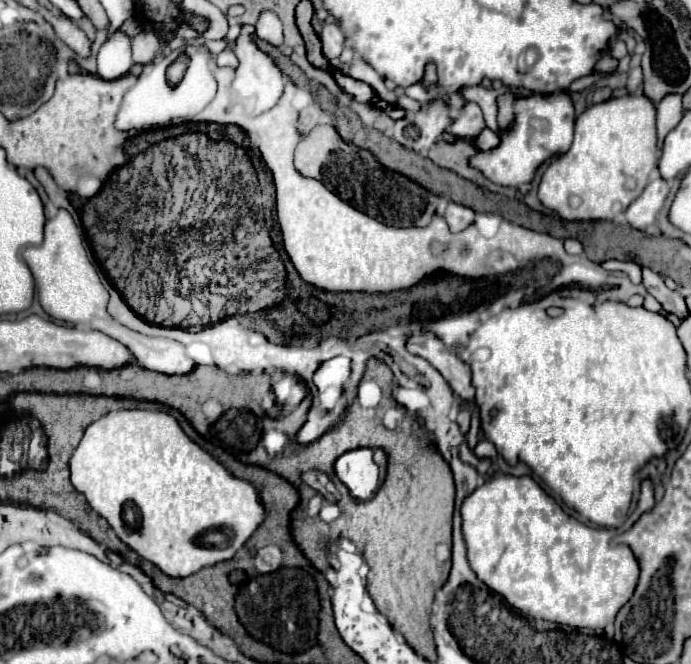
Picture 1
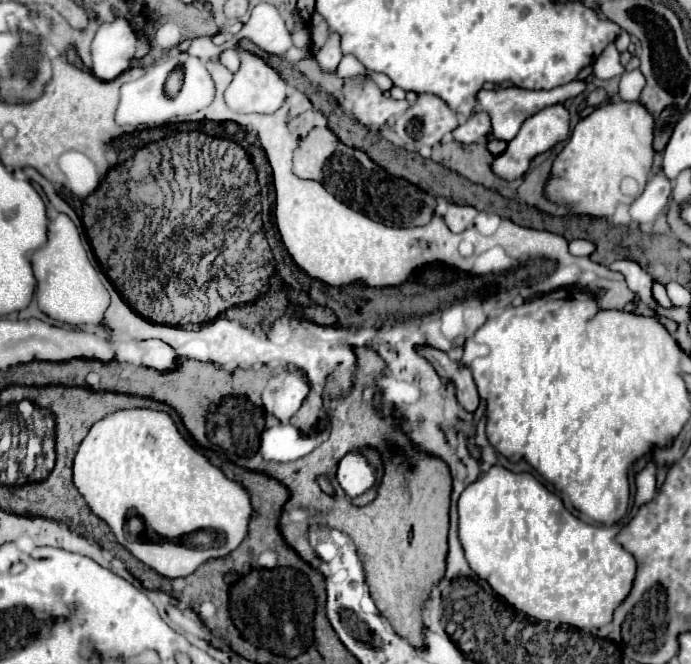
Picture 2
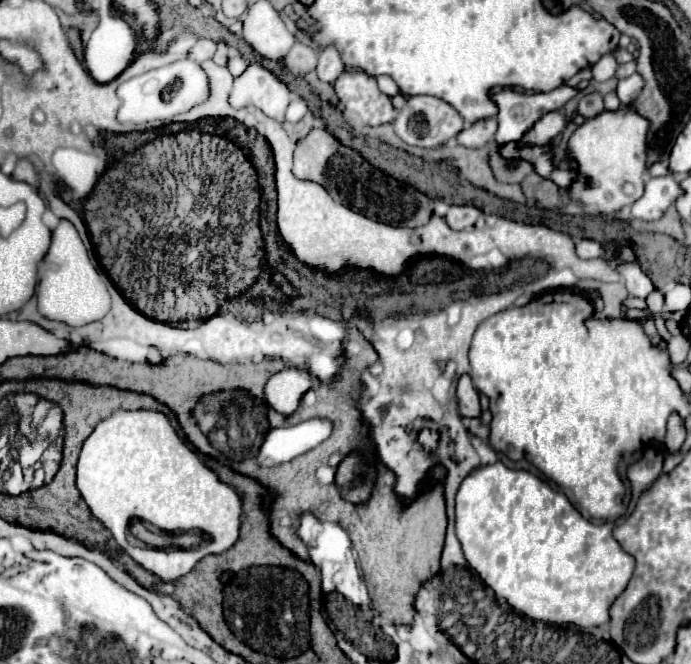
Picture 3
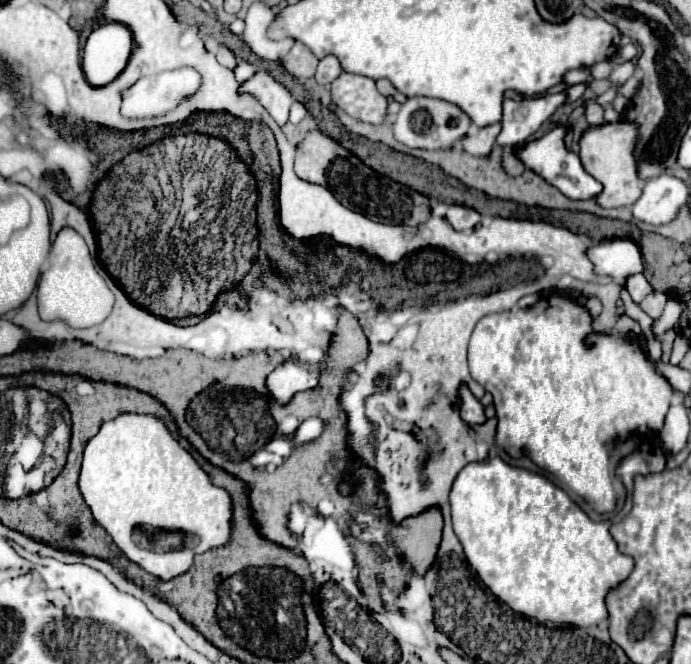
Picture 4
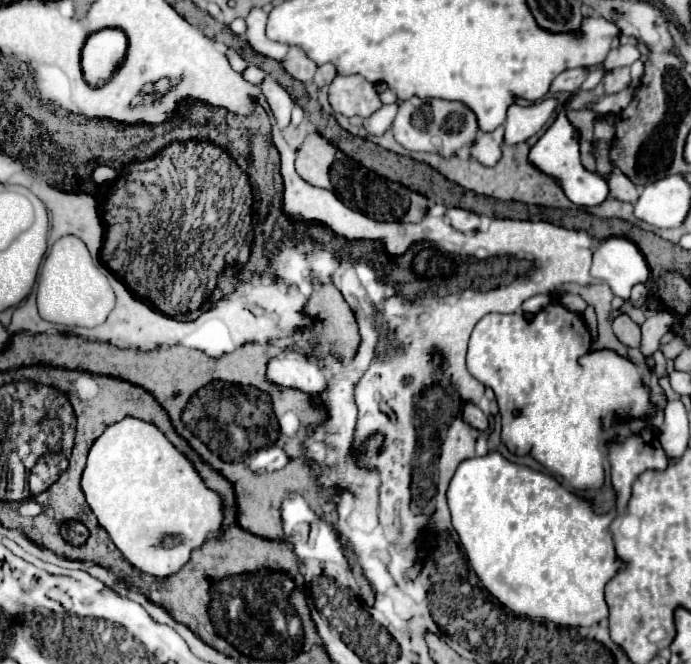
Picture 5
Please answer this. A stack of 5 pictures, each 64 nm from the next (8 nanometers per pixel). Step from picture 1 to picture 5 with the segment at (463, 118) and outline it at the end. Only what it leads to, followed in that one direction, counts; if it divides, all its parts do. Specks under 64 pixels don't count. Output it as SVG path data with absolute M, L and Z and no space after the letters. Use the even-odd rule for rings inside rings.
M498 126L498 130L492 130L490 134L478 134L478 138L468 146L470 156L482 162L484 166L494 166L502 154L500 152L502 134L504 134L504 126Z

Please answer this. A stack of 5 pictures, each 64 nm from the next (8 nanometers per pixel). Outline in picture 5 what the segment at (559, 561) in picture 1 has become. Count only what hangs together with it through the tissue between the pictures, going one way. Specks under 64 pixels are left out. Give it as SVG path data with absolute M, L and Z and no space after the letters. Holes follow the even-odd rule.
M498 452L464 460L458 466L448 488L448 506L470 566L486 590L512 612L562 626L592 626L608 616L604 586L624 566L610 534L610 522L616 512L604 516L594 514L588 502L578 500L552 476L508 462Z

